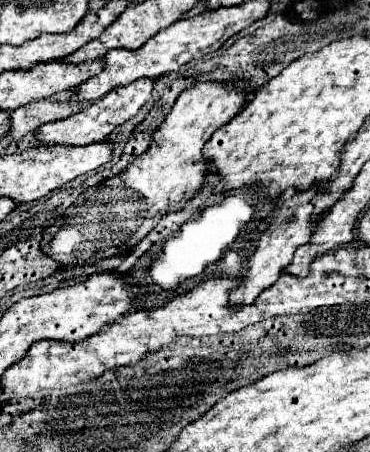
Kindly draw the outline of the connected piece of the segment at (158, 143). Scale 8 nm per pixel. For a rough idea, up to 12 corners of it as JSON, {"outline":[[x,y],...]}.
{"outline":[[197,83],[149,149],[119,173],[143,227],[183,209],[209,165],[203,145],[247,95]]}

